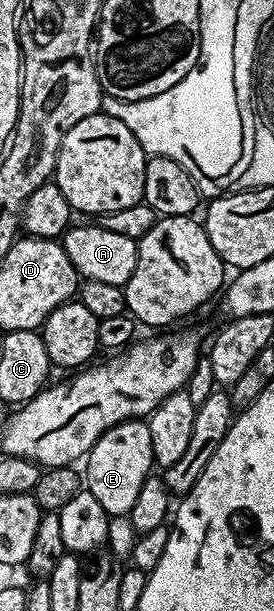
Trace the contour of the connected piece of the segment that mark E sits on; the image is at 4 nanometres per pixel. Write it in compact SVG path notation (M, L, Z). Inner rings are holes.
M147 420L123 421L110 427L110 431L102 434L98 443L94 443L88 452L86 464L88 466L82 469L86 492L94 495L98 503L102 503L109 518L131 514L134 503L138 500L138 491L142 491L142 483L146 483L154 469Z

